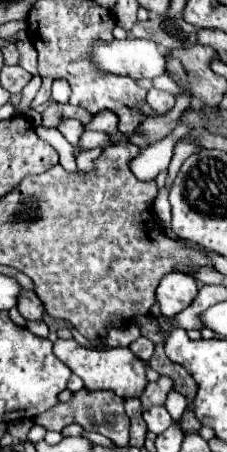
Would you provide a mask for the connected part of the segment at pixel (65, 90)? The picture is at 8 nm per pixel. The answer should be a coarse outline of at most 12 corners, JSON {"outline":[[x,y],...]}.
{"outline":[[64,80],[52,84],[52,100],[68,102],[70,86]]}

